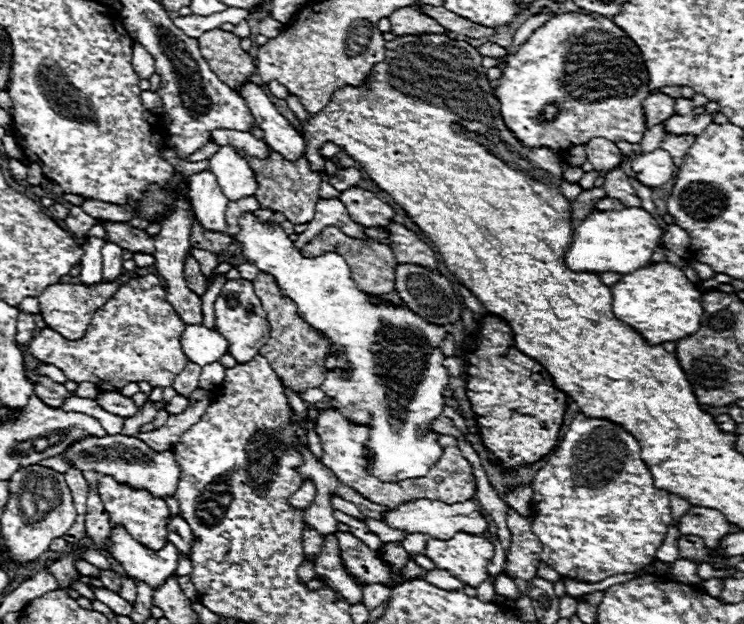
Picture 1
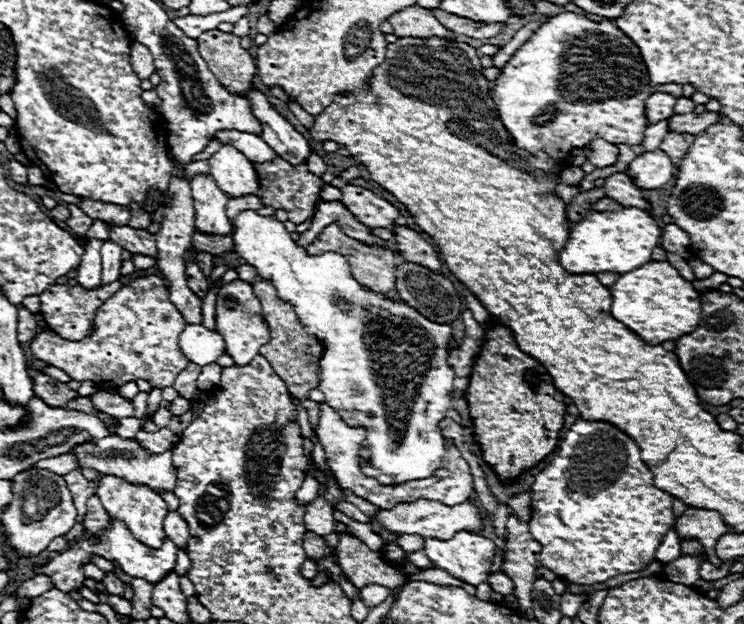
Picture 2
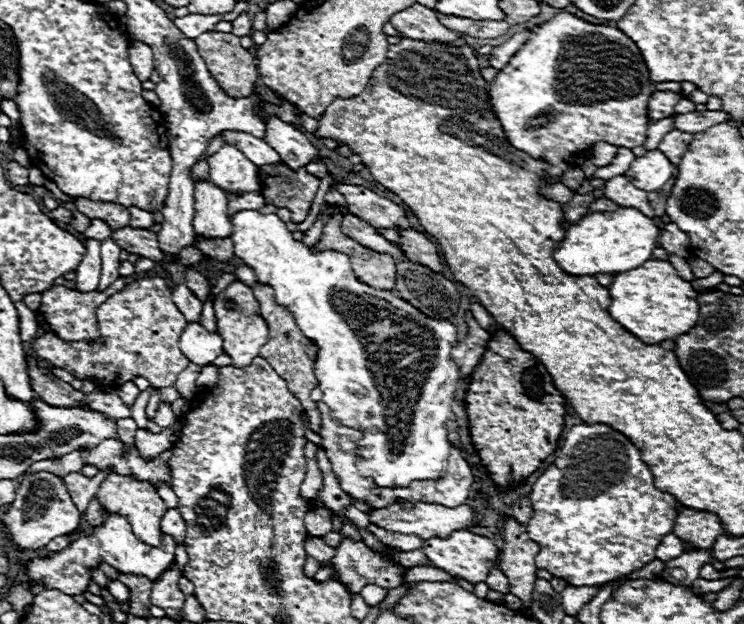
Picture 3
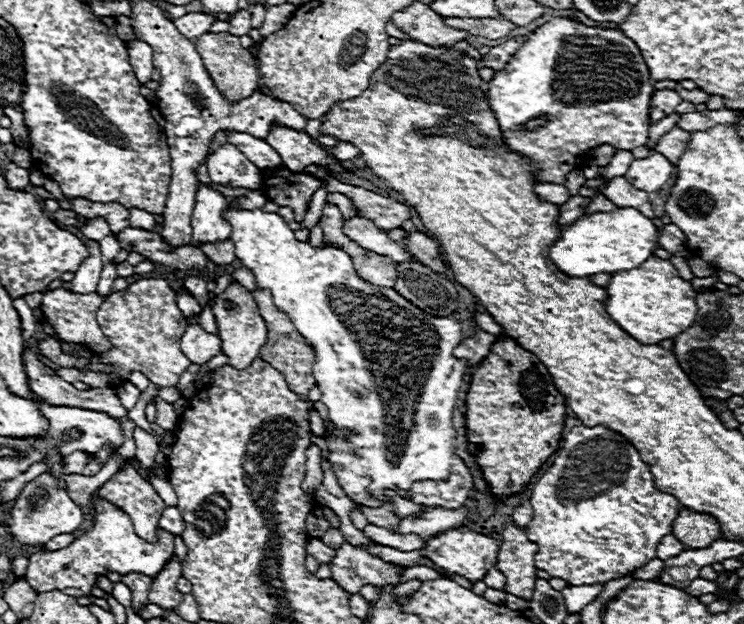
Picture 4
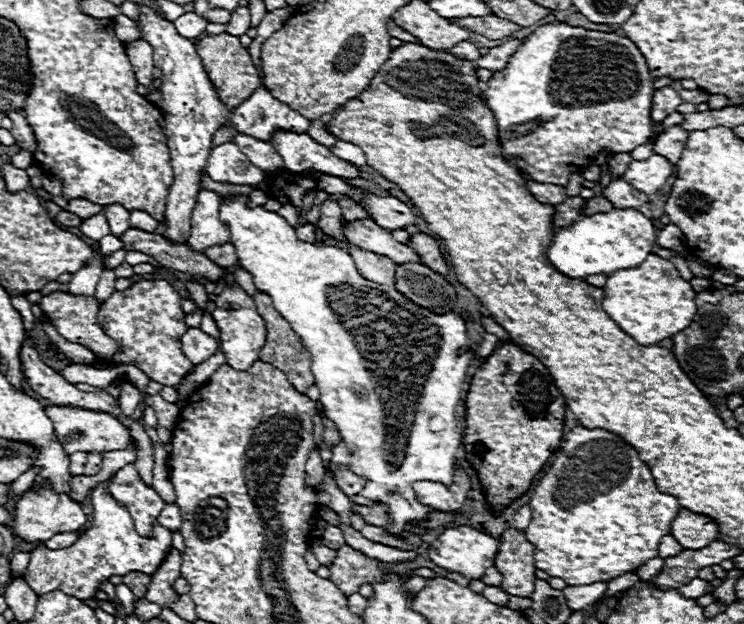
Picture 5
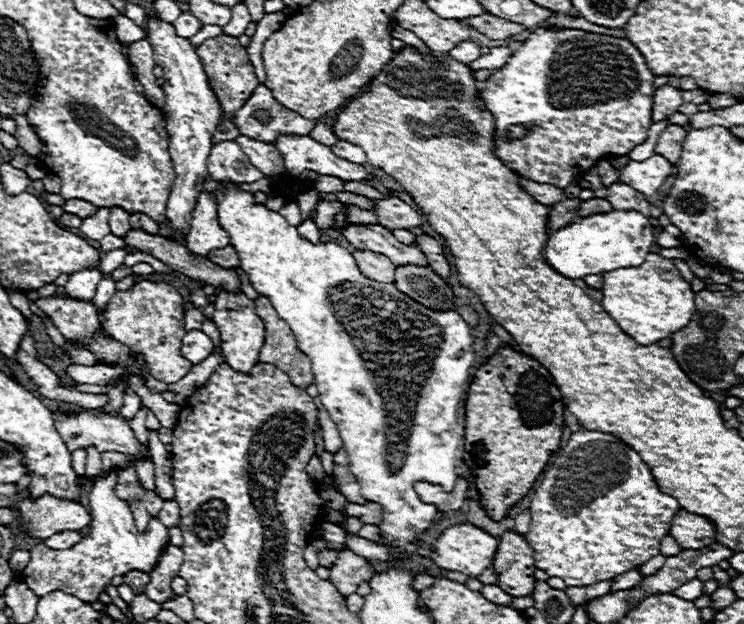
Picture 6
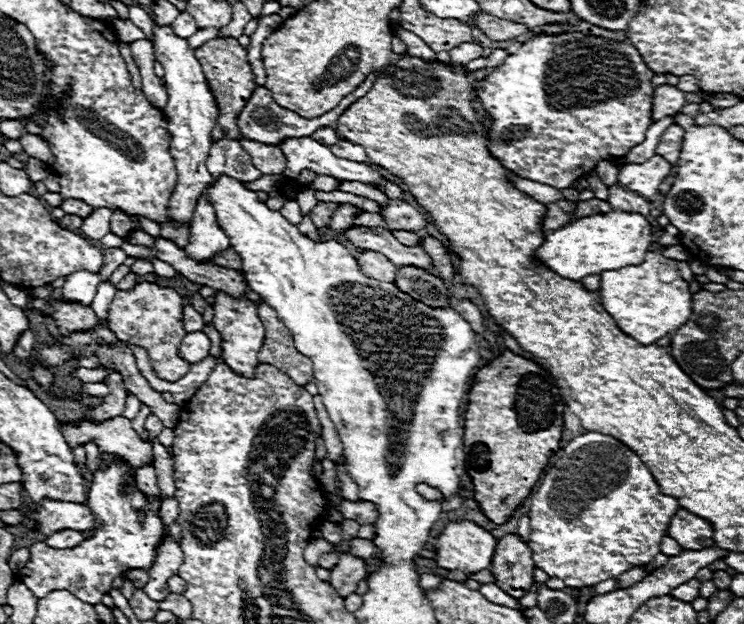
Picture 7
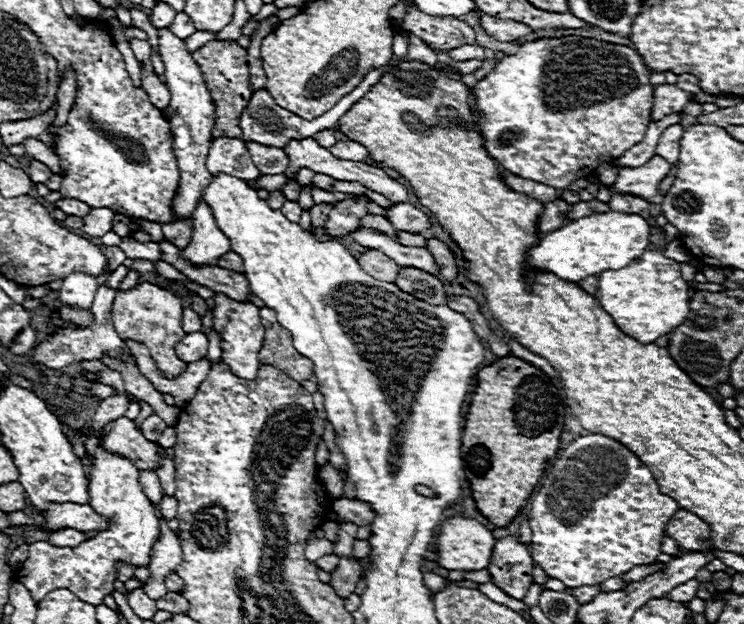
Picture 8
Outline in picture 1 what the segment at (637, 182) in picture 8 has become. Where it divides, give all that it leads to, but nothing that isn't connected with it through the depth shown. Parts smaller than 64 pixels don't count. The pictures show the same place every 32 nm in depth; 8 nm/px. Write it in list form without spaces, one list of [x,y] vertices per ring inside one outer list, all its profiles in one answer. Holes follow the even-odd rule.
[[[658,148],[646,154],[638,154],[632,162],[632,170],[636,172],[636,178],[644,186],[656,188],[666,184],[674,176],[676,166],[672,162],[672,156],[666,150]]]

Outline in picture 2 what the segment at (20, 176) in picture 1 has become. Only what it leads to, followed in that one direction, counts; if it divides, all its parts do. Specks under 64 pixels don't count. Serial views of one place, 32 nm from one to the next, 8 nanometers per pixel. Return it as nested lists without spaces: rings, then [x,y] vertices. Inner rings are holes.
[[[10,160],[8,162],[8,174],[10,174],[10,178],[14,180],[14,182],[18,182],[18,184],[26,184],[26,166],[24,164],[20,164],[20,162],[16,162],[16,160]]]

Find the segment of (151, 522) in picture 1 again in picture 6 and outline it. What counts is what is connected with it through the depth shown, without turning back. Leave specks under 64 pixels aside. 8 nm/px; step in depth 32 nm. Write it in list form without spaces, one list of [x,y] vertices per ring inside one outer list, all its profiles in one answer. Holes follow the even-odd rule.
[[[132,464],[120,470],[114,492],[118,498],[122,498],[130,504],[130,510],[134,514],[134,520],[136,520],[136,526],[140,532],[146,532],[150,518],[156,518],[164,504],[164,500],[156,492],[144,490],[138,484],[136,468]]]

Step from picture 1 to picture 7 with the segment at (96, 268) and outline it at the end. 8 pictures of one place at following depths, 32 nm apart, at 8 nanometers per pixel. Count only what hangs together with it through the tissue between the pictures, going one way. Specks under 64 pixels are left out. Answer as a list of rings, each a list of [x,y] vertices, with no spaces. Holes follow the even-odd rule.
[[[74,272],[66,278],[62,286],[62,298],[64,300],[74,300],[80,304],[90,304],[94,300],[96,288],[100,284],[100,274],[98,272]]]

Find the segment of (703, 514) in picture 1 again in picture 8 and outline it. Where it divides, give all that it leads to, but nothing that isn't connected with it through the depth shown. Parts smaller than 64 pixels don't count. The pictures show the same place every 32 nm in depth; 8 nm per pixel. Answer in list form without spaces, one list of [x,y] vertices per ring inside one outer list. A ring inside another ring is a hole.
[[[678,510],[670,524],[666,526],[666,536],[674,538],[678,542],[680,548],[684,550],[704,550],[704,548],[712,548],[712,540],[710,540],[710,526],[694,516],[692,512],[686,510]]]

